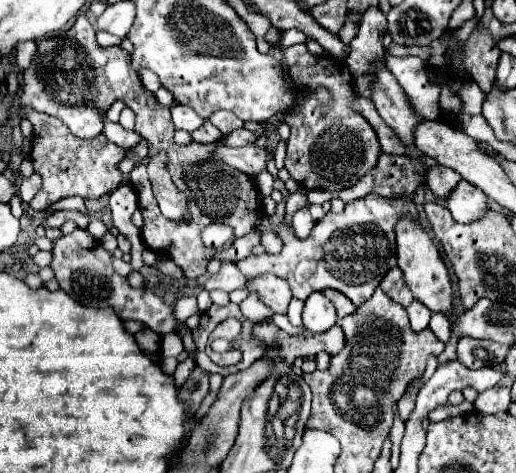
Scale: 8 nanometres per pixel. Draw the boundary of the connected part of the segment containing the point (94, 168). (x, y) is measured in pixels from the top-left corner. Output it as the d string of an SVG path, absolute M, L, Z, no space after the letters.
M28 111L28 119L34 125L32 137L32 165L38 173L42 173L44 187L42 191L30 201L34 211L44 211L56 201L64 197L84 197L84 199L100 199L112 193L122 183L122 173L116 169L116 163L126 157L126 149L108 141L102 133L94 139L80 139L70 133L70 129L58 119L46 113Z

